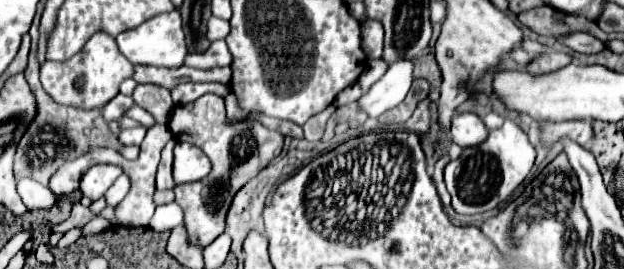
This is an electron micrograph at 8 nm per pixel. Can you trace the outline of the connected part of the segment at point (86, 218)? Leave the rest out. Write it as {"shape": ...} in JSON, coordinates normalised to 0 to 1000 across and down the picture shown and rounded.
{"shape":[[[125,751],[125,758],[119,758],[112,807],[103,825],[88,836],[83,859],[106,866],[120,844],[136,840],[149,810],[152,810],[152,799],[147,796],[143,773],[135,770]]]}

